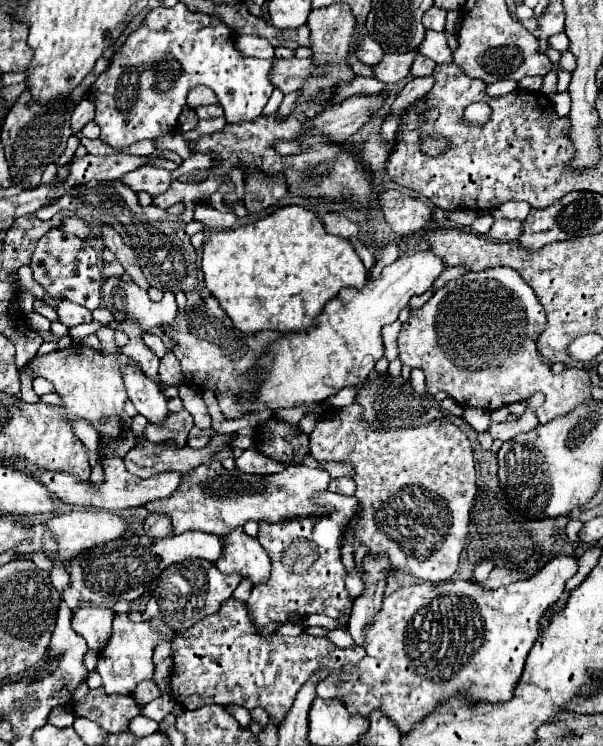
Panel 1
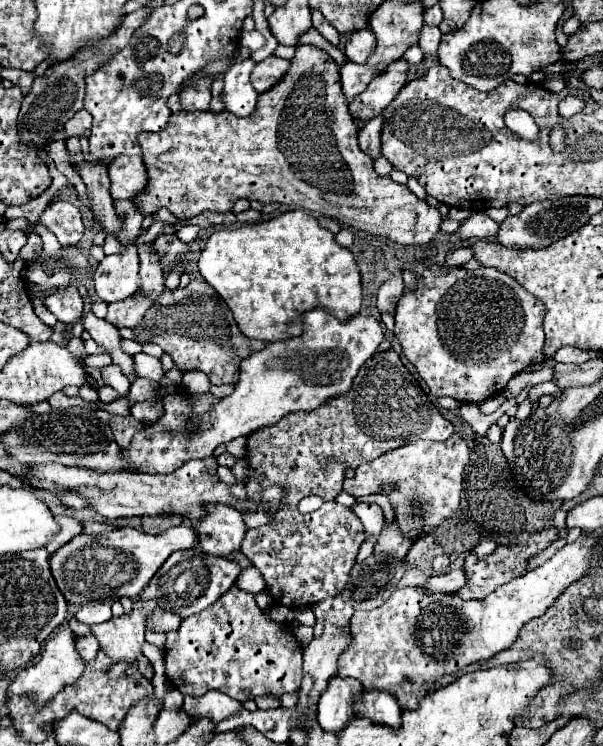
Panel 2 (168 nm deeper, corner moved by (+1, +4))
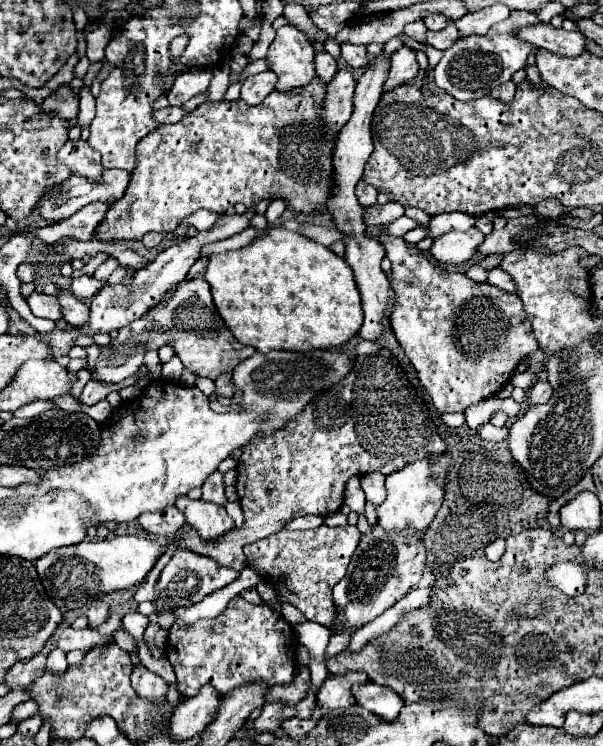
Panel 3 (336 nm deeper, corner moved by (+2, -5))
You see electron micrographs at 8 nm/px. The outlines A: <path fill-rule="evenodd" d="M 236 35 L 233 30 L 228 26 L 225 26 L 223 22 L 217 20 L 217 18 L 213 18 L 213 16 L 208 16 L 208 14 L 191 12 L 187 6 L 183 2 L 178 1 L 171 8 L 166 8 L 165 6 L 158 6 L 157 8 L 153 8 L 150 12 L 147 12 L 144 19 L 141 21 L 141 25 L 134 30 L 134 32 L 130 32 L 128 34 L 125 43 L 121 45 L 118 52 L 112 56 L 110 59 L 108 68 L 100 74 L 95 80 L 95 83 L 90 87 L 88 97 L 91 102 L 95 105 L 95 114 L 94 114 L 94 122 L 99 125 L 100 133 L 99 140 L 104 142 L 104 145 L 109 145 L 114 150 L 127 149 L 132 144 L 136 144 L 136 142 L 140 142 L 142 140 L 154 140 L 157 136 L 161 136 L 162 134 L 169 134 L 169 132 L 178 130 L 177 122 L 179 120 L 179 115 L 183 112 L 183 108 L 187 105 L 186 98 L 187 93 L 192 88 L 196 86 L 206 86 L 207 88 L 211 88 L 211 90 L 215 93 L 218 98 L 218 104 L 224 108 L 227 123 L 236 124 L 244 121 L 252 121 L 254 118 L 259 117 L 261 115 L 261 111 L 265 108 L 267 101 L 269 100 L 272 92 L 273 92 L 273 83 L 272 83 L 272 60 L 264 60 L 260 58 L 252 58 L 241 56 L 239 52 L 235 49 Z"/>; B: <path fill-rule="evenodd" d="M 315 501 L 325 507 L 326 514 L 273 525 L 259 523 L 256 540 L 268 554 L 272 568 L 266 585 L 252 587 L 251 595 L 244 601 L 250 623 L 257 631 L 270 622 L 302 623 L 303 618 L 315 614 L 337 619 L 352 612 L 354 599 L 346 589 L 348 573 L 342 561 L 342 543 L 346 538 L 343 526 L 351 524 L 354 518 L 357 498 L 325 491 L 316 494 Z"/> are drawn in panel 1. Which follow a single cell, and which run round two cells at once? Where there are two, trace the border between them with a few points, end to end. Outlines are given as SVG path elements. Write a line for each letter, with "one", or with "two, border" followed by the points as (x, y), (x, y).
A: one
B: one

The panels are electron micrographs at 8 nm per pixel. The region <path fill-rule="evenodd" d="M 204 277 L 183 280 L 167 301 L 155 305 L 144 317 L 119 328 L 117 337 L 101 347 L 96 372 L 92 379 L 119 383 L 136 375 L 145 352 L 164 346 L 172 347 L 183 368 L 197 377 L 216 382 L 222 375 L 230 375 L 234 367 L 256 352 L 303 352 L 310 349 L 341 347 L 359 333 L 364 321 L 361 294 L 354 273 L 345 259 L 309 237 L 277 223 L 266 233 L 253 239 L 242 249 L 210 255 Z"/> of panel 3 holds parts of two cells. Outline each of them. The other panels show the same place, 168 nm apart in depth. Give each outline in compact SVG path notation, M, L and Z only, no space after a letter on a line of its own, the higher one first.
M281 223L270 226L267 228L266 233L253 239L251 243L242 247L242 249L210 255L208 262L204 278L205 281L209 283L211 296L213 296L218 315L223 318L224 324L231 330L231 334L235 337L235 340L245 346L254 347L258 353L265 354L274 350L280 350L282 352L303 352L309 351L310 349L339 348L359 333L359 328L361 328L364 321L364 314L362 310L361 294L355 283L354 273L351 267L349 267L344 258L335 255L330 247L325 247L297 231L287 229L285 226L282 226Z
M204 277L183 280L176 287L167 301L152 307L144 317L119 328L119 335L101 347L93 380L115 384L124 381L126 377L136 375L146 351L159 352L161 347L169 346L181 360L183 368L197 377L216 382L219 376L230 375L234 367L256 353L254 347L235 340L231 330L226 327L223 318L218 315L209 283Z

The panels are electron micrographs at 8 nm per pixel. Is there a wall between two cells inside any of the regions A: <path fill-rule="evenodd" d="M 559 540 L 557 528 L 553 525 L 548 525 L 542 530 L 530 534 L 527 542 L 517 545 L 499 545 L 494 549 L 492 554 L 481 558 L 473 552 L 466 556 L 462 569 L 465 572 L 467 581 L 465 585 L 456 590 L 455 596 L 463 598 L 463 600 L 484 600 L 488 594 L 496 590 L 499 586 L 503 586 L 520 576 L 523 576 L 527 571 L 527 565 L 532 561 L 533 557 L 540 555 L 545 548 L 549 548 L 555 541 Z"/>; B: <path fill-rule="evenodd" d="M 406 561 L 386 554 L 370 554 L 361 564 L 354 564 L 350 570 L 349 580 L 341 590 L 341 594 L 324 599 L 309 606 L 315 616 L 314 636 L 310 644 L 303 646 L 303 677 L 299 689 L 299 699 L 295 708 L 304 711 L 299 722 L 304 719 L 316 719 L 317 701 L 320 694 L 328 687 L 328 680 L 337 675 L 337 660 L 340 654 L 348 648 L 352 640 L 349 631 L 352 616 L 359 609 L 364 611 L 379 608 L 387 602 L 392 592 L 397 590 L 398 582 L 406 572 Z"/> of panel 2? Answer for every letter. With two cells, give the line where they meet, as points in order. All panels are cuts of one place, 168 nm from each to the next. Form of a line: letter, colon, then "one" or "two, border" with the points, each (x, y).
A: one
B: one

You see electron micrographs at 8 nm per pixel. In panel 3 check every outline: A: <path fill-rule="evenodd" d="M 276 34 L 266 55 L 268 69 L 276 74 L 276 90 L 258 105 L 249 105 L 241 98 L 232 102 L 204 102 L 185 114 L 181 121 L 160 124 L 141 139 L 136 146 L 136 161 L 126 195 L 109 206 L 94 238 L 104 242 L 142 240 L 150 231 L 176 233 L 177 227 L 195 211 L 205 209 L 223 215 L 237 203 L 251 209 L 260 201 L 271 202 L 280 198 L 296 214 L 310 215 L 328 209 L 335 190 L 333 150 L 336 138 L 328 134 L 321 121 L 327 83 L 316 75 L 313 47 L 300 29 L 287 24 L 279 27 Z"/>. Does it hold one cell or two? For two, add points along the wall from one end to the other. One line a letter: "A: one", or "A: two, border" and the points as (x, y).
A: two, border (315, 74), (308, 82), (302, 85), (289, 90), (276, 90)

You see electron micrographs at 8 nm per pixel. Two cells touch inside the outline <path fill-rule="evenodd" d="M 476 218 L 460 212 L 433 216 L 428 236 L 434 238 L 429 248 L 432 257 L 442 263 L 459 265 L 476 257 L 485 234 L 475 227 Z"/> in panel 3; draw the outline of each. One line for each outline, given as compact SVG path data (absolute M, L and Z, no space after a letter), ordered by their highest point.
M460 212L443 213L433 216L428 223L428 236L437 238L451 230L467 230L474 227L476 218Z
M477 227L467 230L451 230L434 238L429 248L432 257L442 263L459 265L476 257L479 246L482 246L485 234Z

